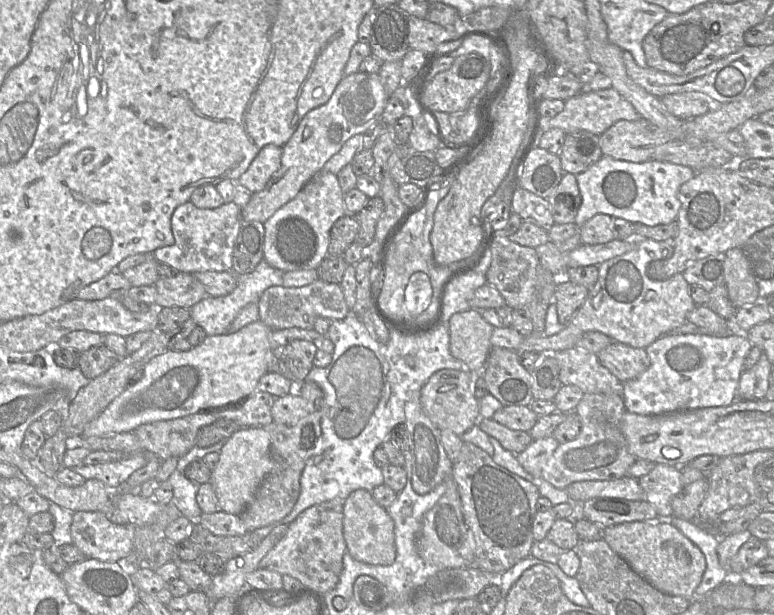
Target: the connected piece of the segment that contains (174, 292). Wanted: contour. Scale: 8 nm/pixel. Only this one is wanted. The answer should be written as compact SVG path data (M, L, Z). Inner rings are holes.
M179 272L173 277L160 277L156 288L156 308L191 308L208 294L200 281L191 273Z

